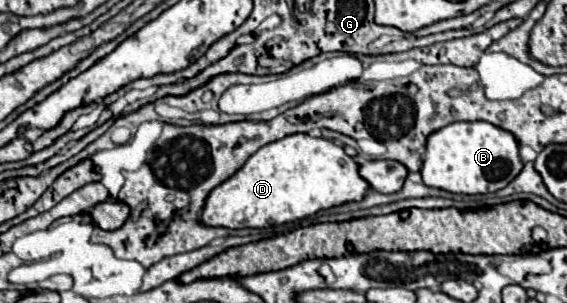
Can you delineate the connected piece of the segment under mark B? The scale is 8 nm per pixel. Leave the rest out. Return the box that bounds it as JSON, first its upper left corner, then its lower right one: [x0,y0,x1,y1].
[422,121,522,193]

